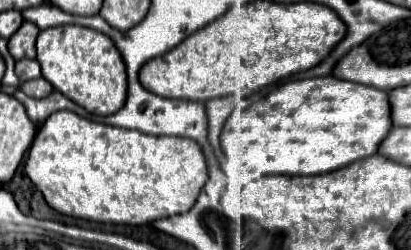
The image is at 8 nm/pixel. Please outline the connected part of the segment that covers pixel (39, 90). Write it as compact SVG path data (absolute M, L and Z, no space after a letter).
M38 78L38 80L24 82L24 84L20 86L20 90L22 90L24 94L32 96L32 98L46 98L46 96L50 96L50 94L54 92L52 84L50 84L48 80L44 80L44 78Z

